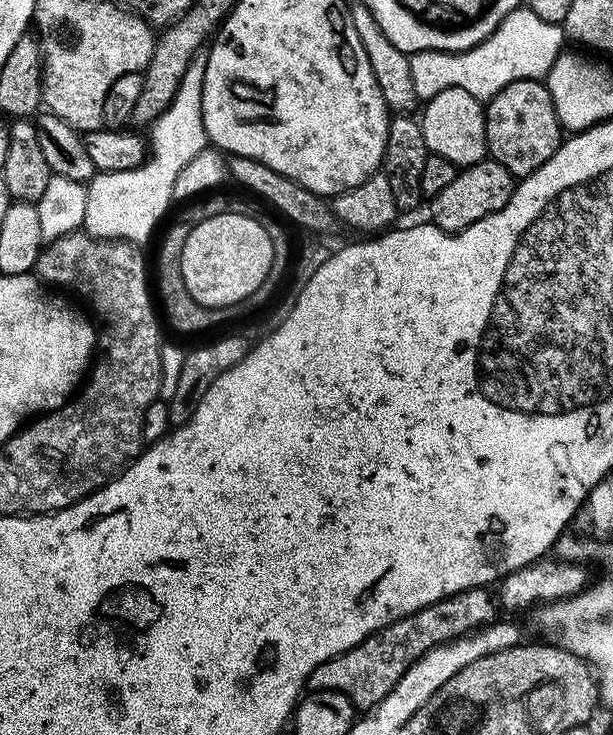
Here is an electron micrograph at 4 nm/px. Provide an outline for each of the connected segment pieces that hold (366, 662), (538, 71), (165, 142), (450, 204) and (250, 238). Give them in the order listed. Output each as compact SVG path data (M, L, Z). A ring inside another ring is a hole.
M487 587L471 588L453 596L442 598L414 614L404 616L385 628L379 628L374 634L367 636L358 646L322 662L310 674L307 687L321 692L340 692L350 700L356 710L372 708L406 674L406 670L415 660L422 658L434 646L457 640L468 632L493 623L497 619L498 604Z
M521 6L514 9L506 18L496 27L494 34L490 34L478 46L474 46L465 52L414 52L408 57L410 62L410 78L414 80L414 90L416 99L420 102L427 102L447 88L461 88L466 90L466 94L474 94L474 98L481 102L491 100L498 90L510 86L510 82L515 80L544 80L548 75L554 62L559 58L562 49L565 47L566 37L564 29L559 24L551 24L538 14L534 14L532 9L527 6Z
M197 54L188 64L188 72L180 83L181 90L170 102L170 106L150 125L151 155L139 168L121 172L96 172L87 182L86 212L83 227L89 236L105 240L127 240L129 244L143 245L143 240L152 236L156 223L164 216L168 204L173 203L174 178L182 174L182 166L194 154L198 154L209 143L204 133L202 118L202 82L206 74L207 55ZM192 84L192 92L187 88Z
M491 158L461 167L456 173L454 182L450 182L450 186L444 187L438 195L431 197L431 223L444 232L461 232L466 226L502 210L502 206L510 202L516 185L517 181L510 174L510 170L506 170L506 166Z
M214 214L195 223L188 229L180 255L186 290L207 308L225 308L250 298L270 274L274 258L270 234L266 234L257 217L246 214Z

